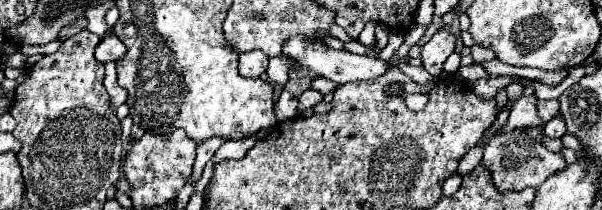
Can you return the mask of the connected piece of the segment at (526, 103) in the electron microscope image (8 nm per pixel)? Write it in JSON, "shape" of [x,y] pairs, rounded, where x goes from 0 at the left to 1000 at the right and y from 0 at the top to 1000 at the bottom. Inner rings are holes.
{"shape":[[[869,457],[854,490],[841,614],[857,614],[857,605],[894,605],[900,595],[900,576],[894,567],[890,505],[885,481],[885,457]]]}

